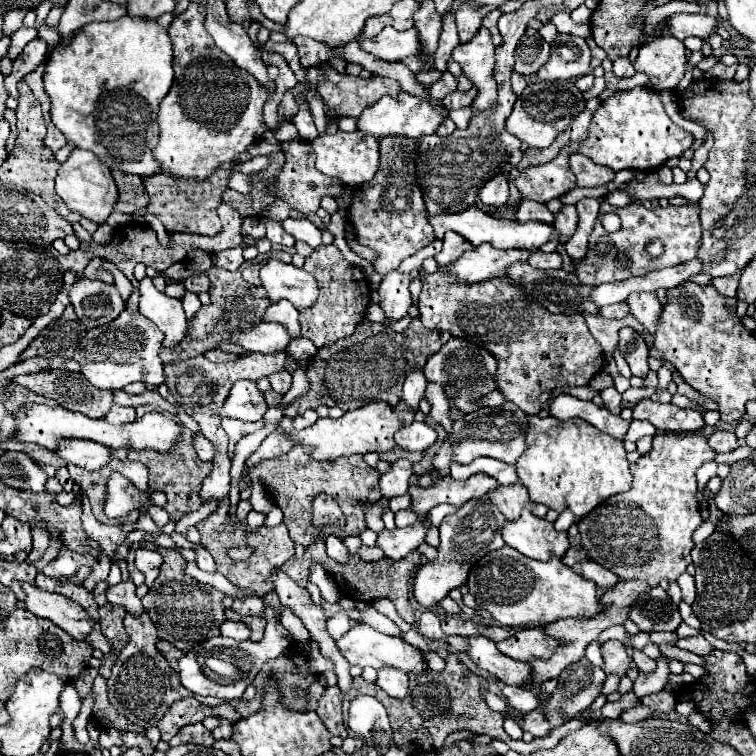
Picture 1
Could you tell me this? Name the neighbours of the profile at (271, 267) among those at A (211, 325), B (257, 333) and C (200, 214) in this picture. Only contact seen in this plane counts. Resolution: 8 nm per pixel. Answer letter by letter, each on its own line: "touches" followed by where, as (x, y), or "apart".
A: touches (266, 293)
B: apart
C: apart

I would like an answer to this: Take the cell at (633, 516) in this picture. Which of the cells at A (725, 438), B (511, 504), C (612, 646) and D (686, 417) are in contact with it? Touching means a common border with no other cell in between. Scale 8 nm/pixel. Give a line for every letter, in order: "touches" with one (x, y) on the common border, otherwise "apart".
A: touches (709, 446)
B: apart
C: apart
D: touches (680, 433)

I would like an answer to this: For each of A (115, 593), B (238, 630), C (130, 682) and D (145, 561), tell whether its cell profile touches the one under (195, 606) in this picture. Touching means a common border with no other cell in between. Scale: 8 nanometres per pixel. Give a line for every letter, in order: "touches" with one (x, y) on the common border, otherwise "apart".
A: touches (142, 605)
B: touches (221, 625)
C: touches (153, 624)
D: touches (159, 572)

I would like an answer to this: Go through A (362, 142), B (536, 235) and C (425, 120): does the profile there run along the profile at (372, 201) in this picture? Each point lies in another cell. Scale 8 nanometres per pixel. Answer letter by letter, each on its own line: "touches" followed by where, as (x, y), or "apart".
A: touches (377, 166)
B: touches (431, 226)
C: touches (399, 135)

